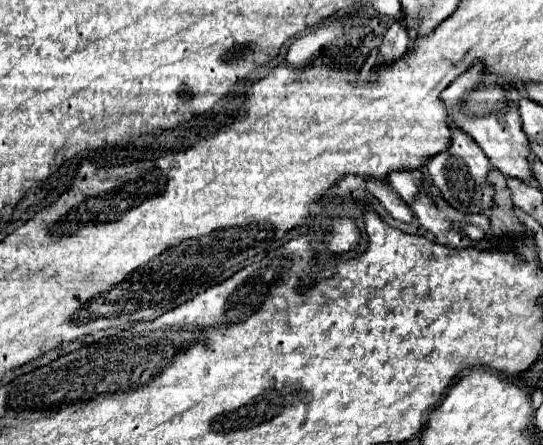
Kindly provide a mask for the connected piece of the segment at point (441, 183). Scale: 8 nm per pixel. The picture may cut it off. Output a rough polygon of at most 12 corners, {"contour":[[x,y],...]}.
{"contour":[[451,125],[451,145],[425,163],[443,197],[463,211],[493,203],[489,159]]}

